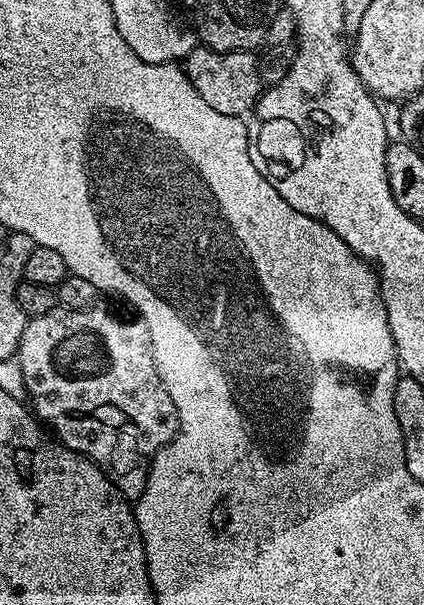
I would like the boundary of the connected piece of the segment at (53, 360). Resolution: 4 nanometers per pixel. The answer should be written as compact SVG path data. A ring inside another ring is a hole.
M58 306L54 310L50 310L50 314L31 317L28 325L22 330L18 359L22 366L22 378L26 382L31 411L51 429L59 443L65 444L67 448L74 450L79 456L84 456L87 460L94 461L107 474L112 485L129 502L135 502L142 494L142 490L146 490L146 478L152 465L152 459L158 454L158 450L162 450L173 440L180 423L178 422L176 407L174 406L174 398L170 398L170 394L166 394L166 386L162 386L162 378L158 378L158 366L154 362L154 350L150 342L150 330L146 326L146 322L139 318L131 320L130 317L123 316L120 312L111 312L108 308L100 307L93 306L82 310L70 310L69 308Z

